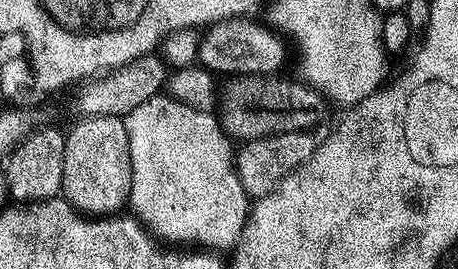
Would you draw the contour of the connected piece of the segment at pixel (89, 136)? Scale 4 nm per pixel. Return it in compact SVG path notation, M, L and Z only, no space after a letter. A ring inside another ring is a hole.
M85 115L74 125L68 128L65 137L65 148L63 149L63 185L61 186L61 195L69 204L82 215L86 217L108 217L118 214L128 204L129 194L131 193L131 157L129 156L129 142L127 141L127 131L125 129L125 120L120 115Z

